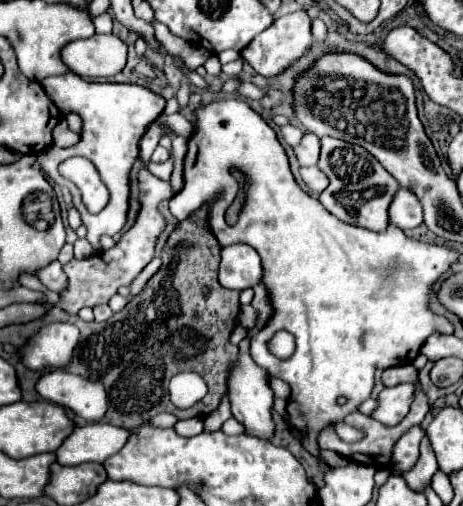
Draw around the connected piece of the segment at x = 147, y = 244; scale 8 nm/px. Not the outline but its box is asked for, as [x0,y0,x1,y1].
[58,168,176,314]

